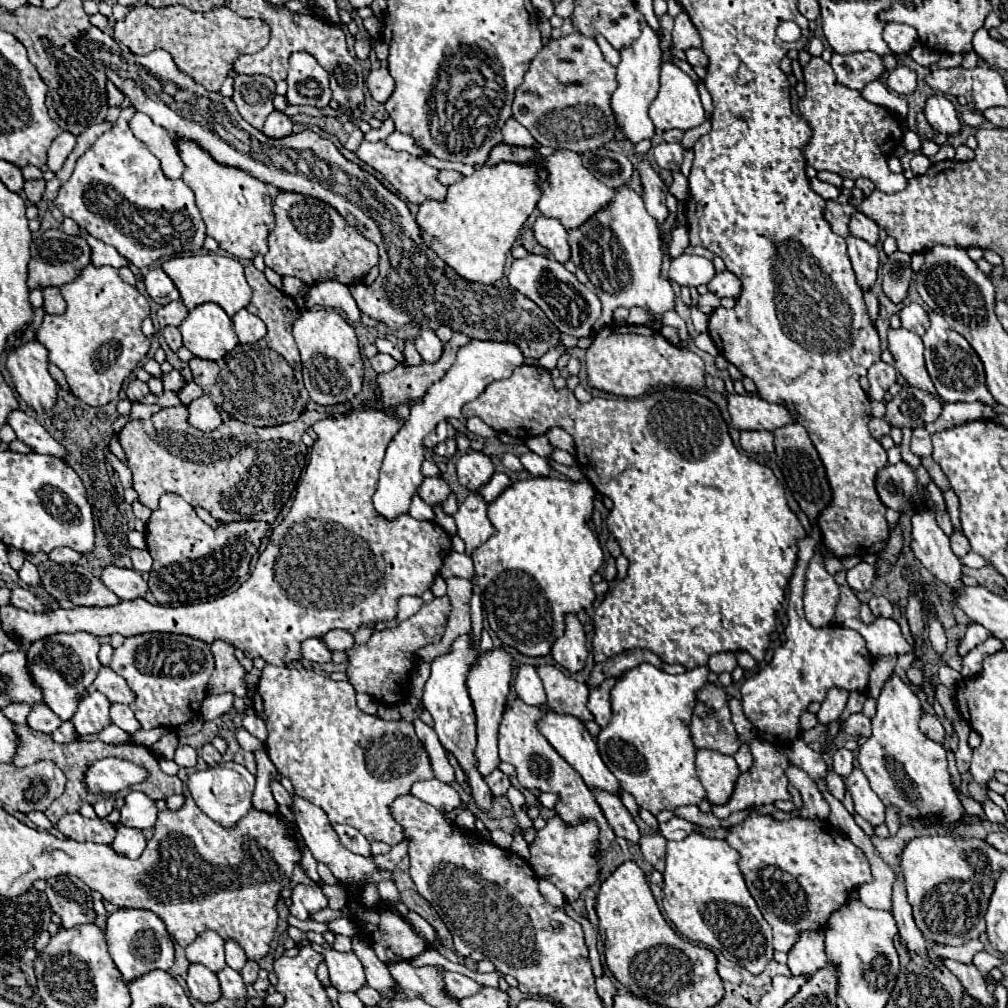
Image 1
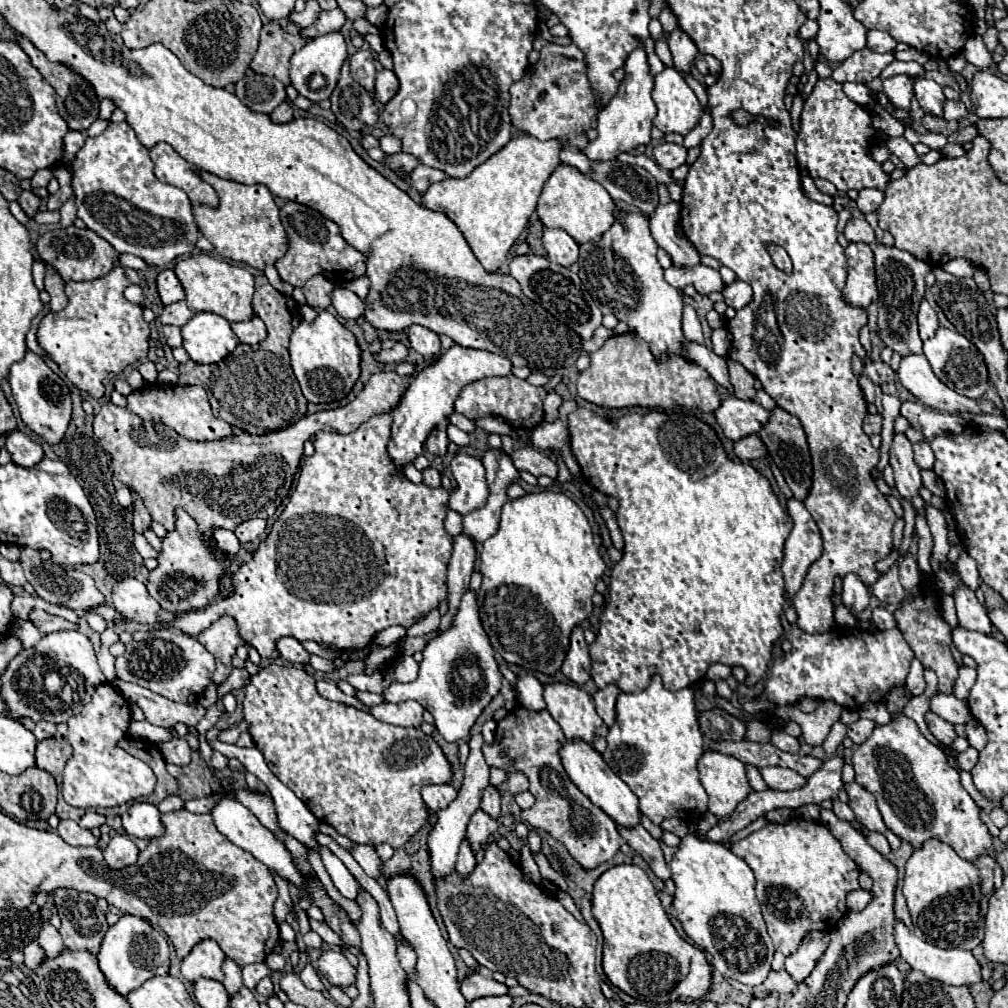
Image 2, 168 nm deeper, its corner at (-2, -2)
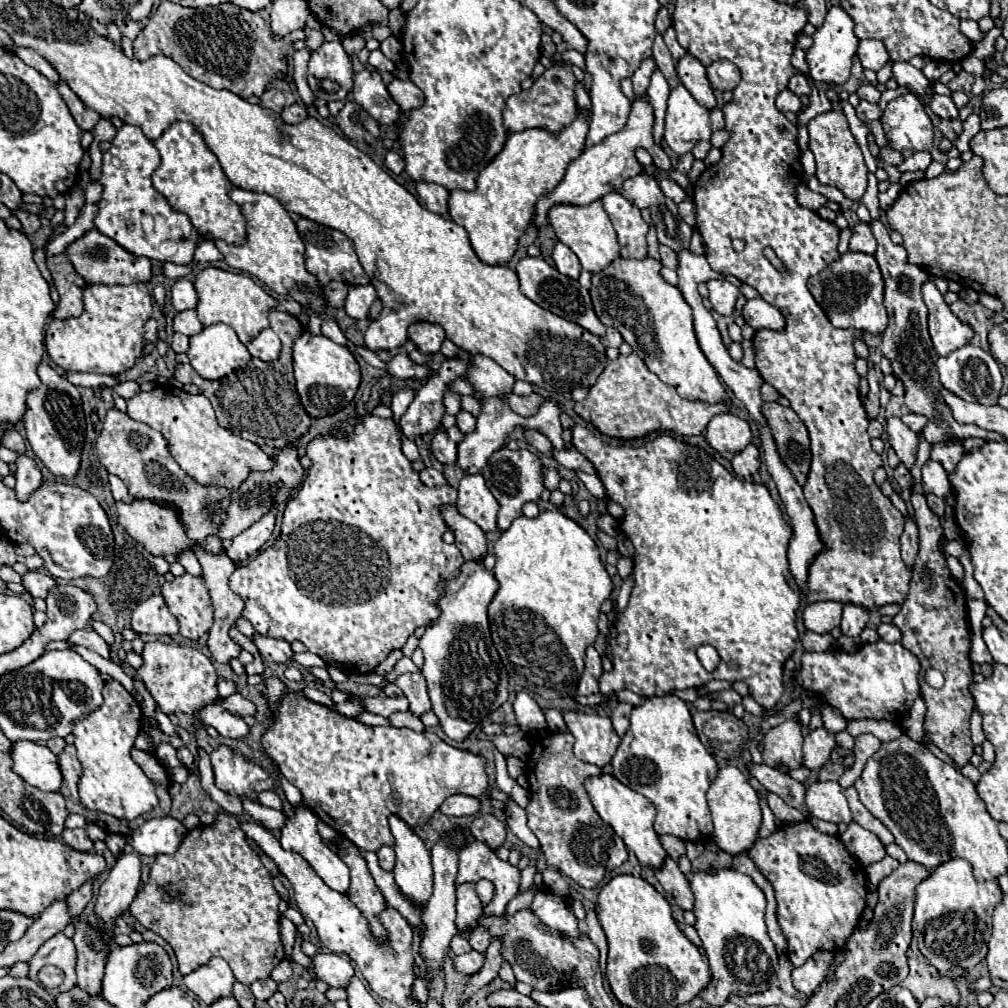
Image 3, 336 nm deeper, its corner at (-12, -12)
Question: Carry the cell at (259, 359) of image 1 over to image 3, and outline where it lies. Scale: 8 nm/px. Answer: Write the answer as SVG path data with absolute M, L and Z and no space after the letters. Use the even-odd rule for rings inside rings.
M271 310L269 320L271 320L271 328L283 342L281 356L275 362L261 362L261 360L249 362L249 366L245 368L245 380L237 376L229 376L223 380L205 380L189 364L177 364L173 376L181 384L189 384L189 382L195 384L201 390L201 394L207 396L209 402L213 404L217 422L223 428L231 430L235 436L251 440L257 446L285 448L287 444L295 442L299 436L307 434L311 424L311 418L307 416L305 408L299 404L299 396L295 392L293 358L291 358L293 342L301 336L303 328L295 316L279 310Z

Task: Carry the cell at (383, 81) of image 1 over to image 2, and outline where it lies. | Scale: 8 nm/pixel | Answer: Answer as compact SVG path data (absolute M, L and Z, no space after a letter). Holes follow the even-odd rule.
M391 70L377 72L373 94L381 104L387 104L397 94L397 90L399 90L399 82L397 82L397 76Z

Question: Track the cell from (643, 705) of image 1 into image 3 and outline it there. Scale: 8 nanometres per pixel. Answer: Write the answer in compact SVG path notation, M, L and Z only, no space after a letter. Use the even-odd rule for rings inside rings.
M653 696L645 704L633 708L631 726L611 760L613 776L643 794L655 808L655 832L677 836L685 842L711 838L713 822L707 806L707 790L717 776L713 754L697 738L691 712L677 696Z

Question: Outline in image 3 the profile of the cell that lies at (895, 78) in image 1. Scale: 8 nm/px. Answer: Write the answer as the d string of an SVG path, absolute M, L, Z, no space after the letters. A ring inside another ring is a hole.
M913 94L891 100L881 116L881 124L889 146L905 158L921 150L929 152L933 146L933 124Z

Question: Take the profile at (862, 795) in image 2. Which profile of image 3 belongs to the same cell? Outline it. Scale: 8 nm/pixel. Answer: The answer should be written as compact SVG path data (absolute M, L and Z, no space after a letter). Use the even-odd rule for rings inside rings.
M853 786L845 790L845 798L847 798L847 802L849 802L853 820L855 820L859 826L875 832L875 836L879 836L879 840L881 840L885 846L889 846L889 844L893 842L893 834L861 804L861 800L859 800L859 796L857 796L857 790L855 790Z

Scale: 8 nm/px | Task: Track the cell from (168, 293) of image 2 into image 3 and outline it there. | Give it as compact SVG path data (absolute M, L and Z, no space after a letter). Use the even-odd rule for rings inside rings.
M179 278L171 286L171 294L173 294L171 302L173 302L177 312L183 312L183 310L189 310L189 308L197 306L197 292L193 288L193 282L187 280L187 278Z

